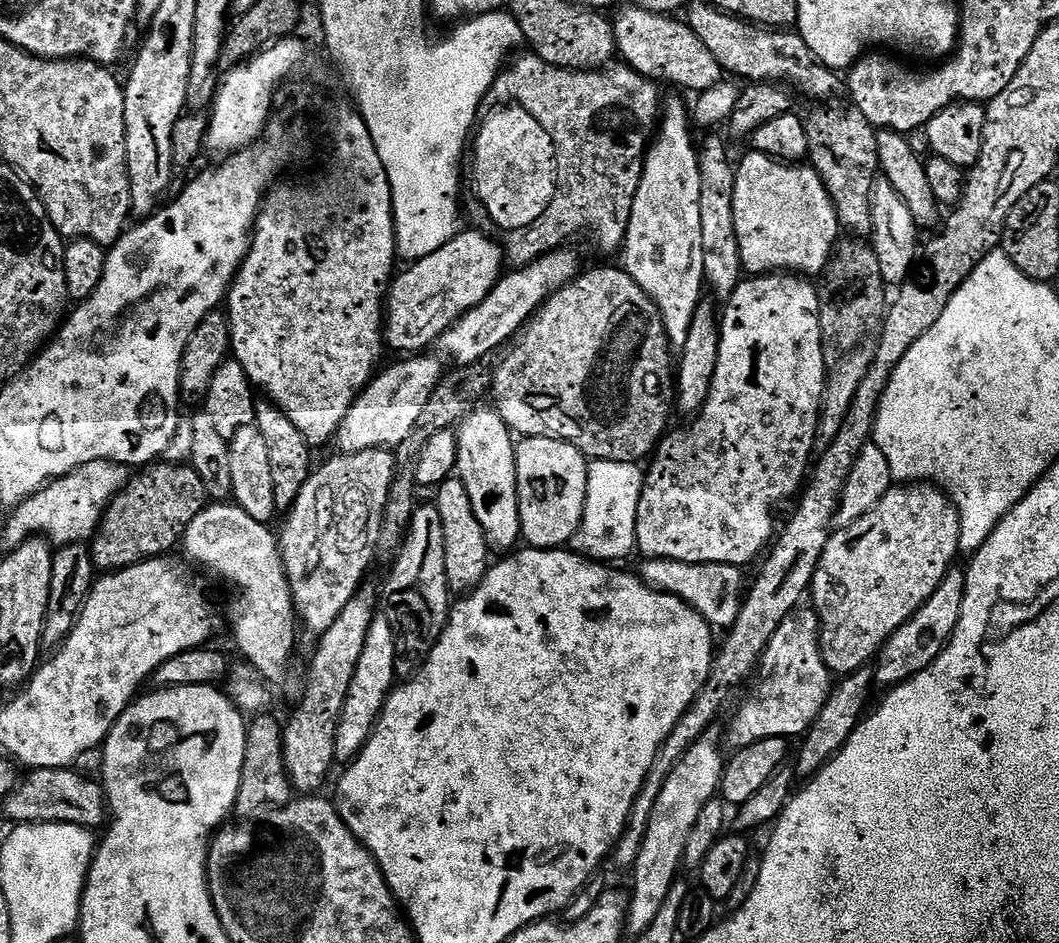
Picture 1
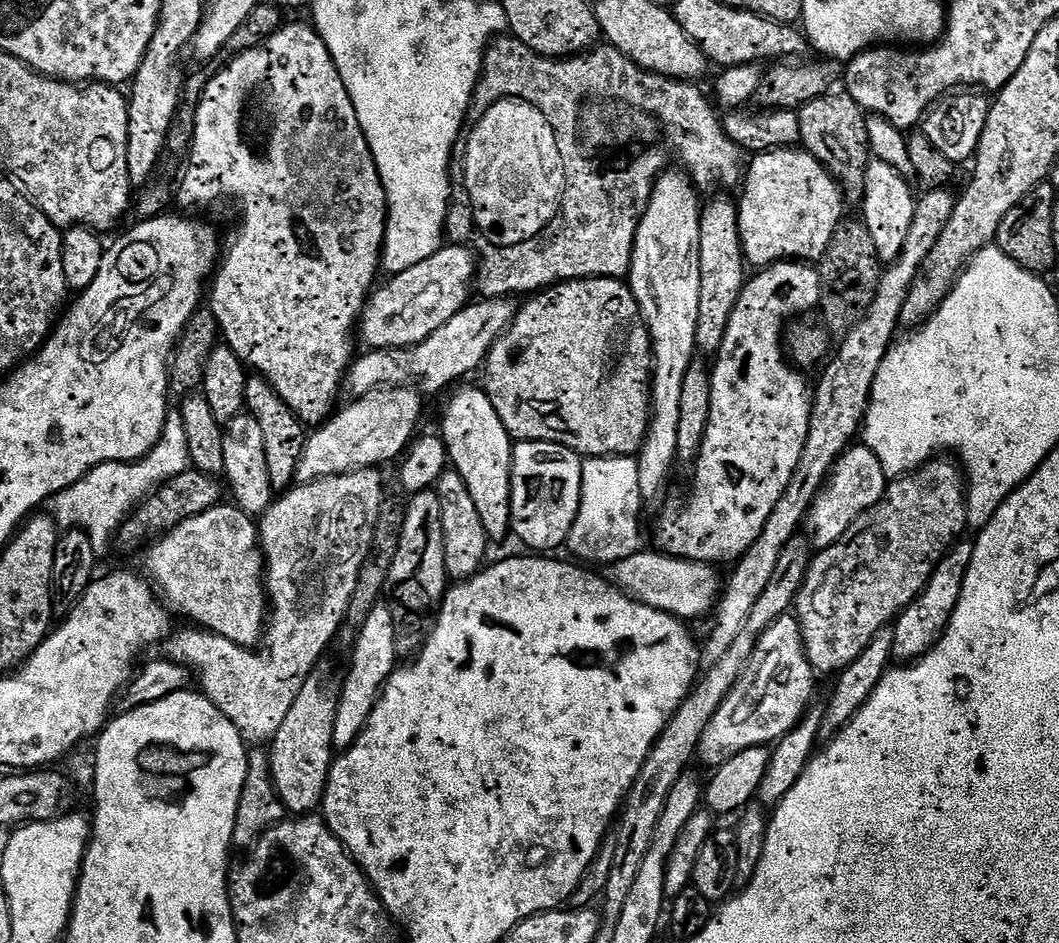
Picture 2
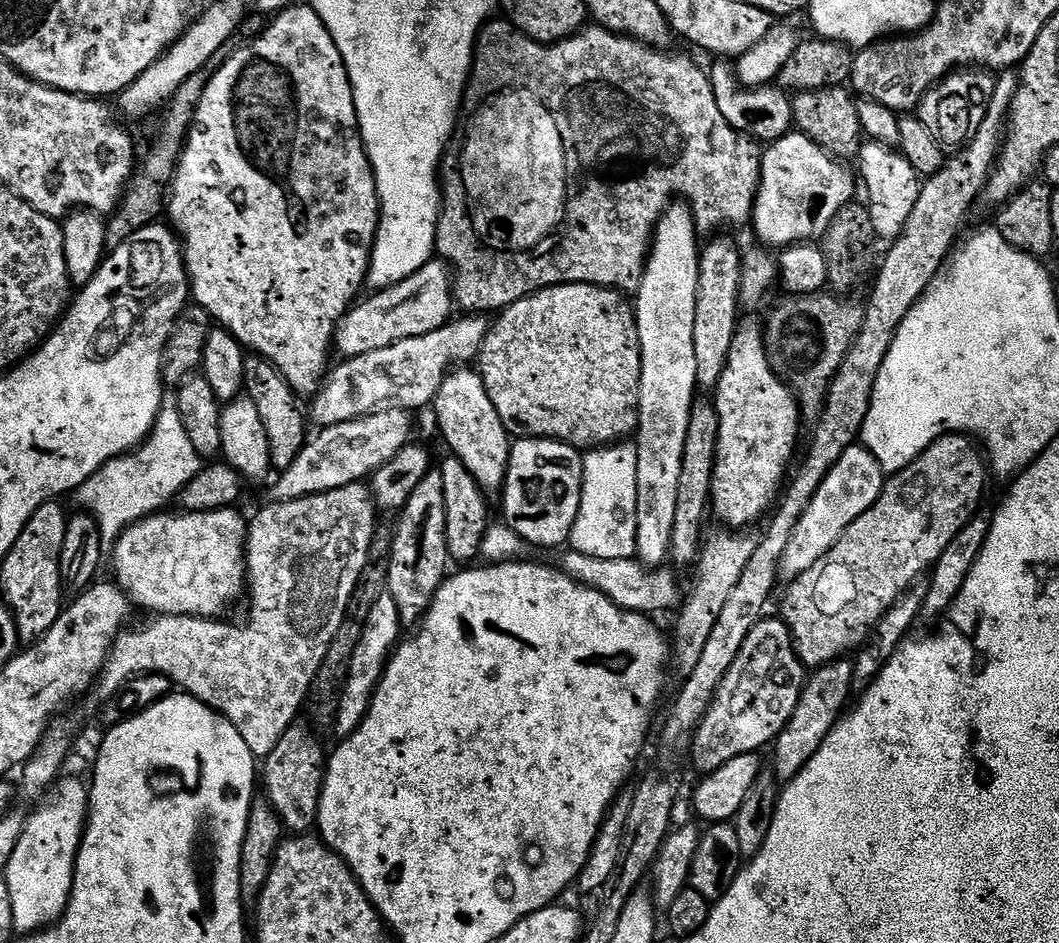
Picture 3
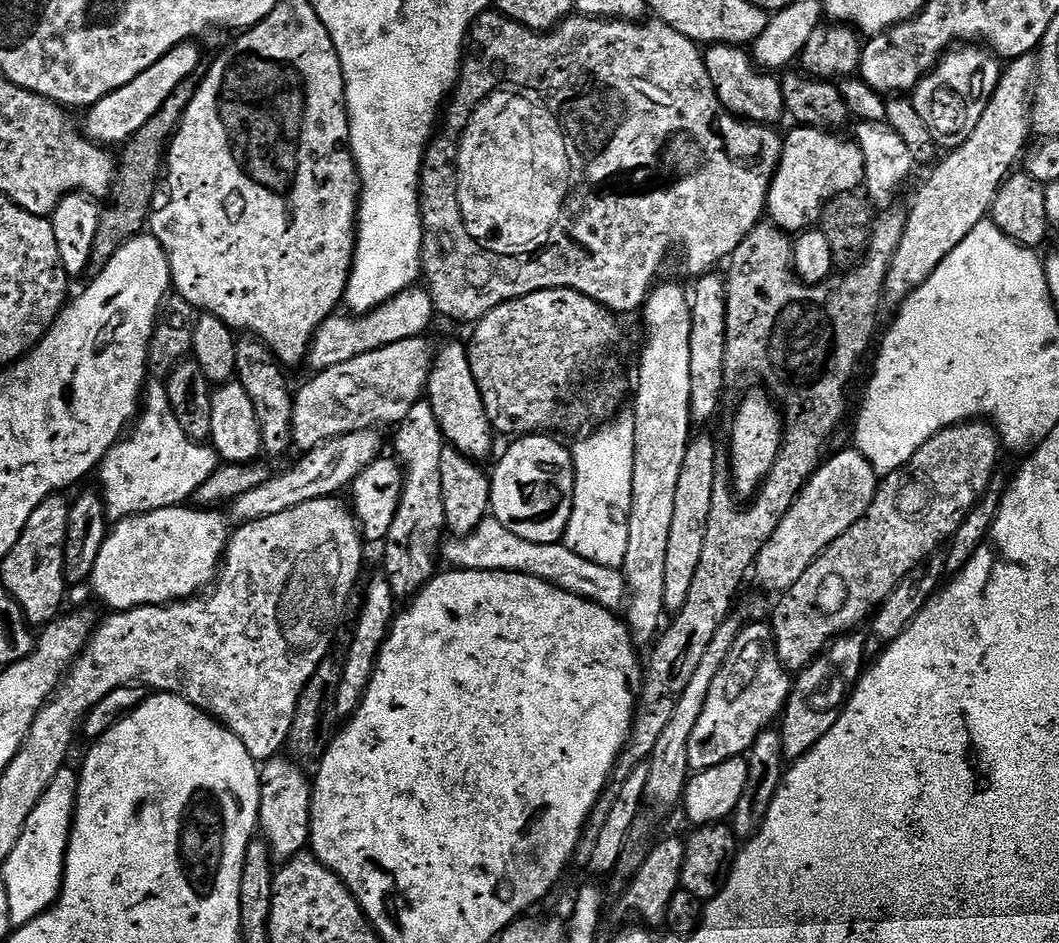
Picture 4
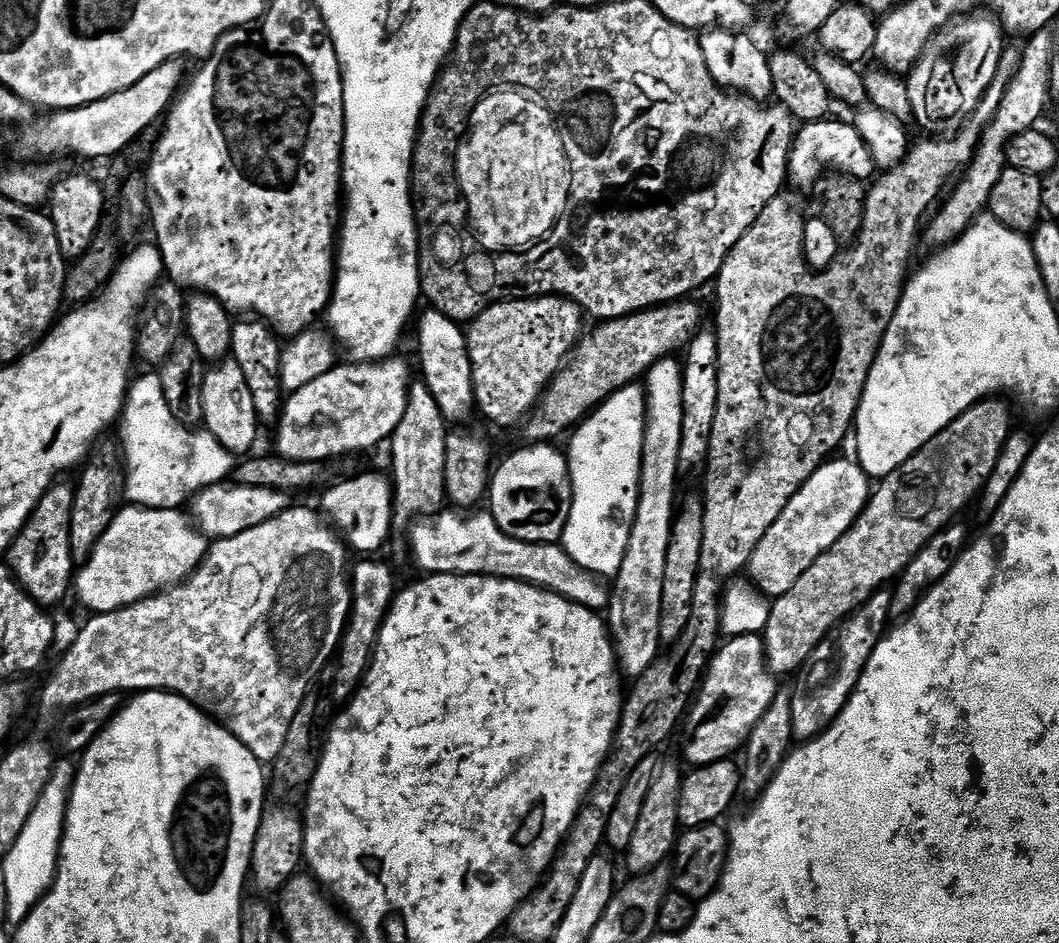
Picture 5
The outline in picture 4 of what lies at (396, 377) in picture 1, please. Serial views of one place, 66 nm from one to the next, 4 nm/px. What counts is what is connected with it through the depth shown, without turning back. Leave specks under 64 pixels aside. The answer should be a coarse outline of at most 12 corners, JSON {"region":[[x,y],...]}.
{"region":[[379,431],[305,451],[231,503],[235,523],[335,497],[381,455]]}

